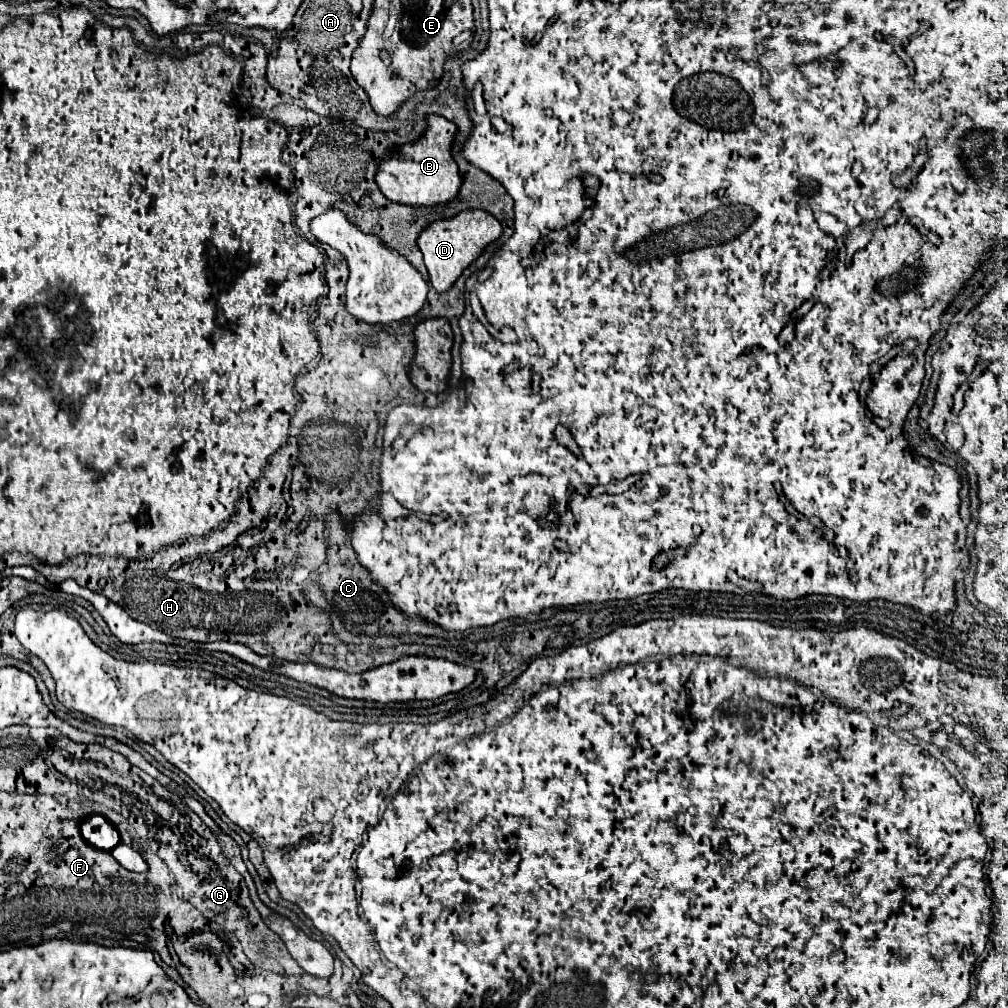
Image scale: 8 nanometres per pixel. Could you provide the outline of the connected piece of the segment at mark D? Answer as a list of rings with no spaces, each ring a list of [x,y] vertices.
[[[464,210],[452,218],[434,220],[418,236],[418,248],[424,256],[424,264],[430,274],[430,284],[438,292],[446,292],[462,274],[462,270],[472,264],[480,252],[502,234],[500,222],[486,210]]]

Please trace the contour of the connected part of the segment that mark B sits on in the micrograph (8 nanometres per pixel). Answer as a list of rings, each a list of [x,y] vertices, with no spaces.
[[[436,114],[426,116],[426,130],[416,142],[394,146],[390,156],[382,158],[376,170],[376,184],[380,192],[392,202],[410,206],[432,206],[454,198],[458,194],[458,186],[462,184],[458,166],[450,156],[454,136],[456,126],[450,120]]]

